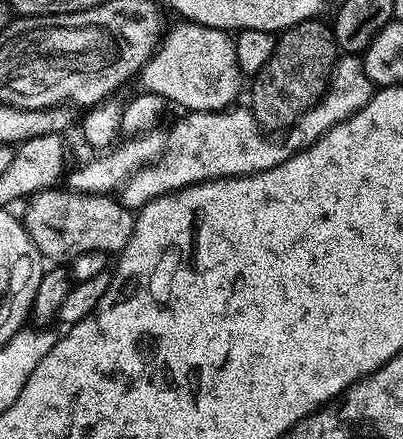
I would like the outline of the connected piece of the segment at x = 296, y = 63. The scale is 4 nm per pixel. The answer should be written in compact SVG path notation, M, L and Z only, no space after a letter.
M316 18L288 28L276 39L273 58L250 81L249 107L260 129L268 128L271 134L278 133L278 128L288 129L322 98L337 59L335 33L323 22Z

